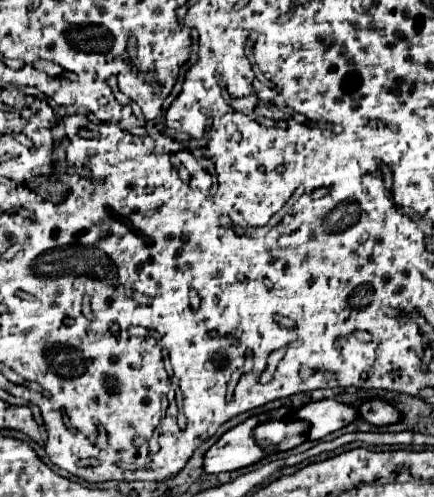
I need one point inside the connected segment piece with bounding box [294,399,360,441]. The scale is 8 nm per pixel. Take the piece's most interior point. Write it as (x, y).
(326, 416)

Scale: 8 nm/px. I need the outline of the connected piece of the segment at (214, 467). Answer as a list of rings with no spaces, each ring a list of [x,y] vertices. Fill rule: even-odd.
[[[264,413],[260,417],[250,417],[244,423],[230,429],[228,433],[224,433],[206,453],[204,471],[206,473],[236,471],[236,469],[248,467],[252,463],[258,463],[262,457],[266,457],[270,451],[274,451],[270,447],[258,445],[252,435],[254,427],[268,419],[270,419],[270,413]]]

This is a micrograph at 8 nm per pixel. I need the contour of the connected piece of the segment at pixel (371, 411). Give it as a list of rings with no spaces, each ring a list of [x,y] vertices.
[[[372,399],[360,405],[360,415],[372,425],[390,425],[402,419],[402,413],[388,401]]]

